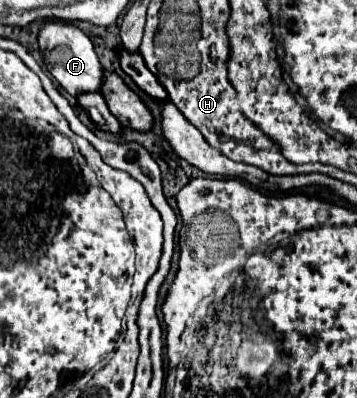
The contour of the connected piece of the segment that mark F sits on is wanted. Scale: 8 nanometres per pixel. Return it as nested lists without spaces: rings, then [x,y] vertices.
[[[45,21],[39,29],[37,41],[39,41],[39,51],[43,55],[47,71],[57,79],[57,83],[67,93],[79,95],[87,91],[99,91],[103,67],[93,51],[91,39],[79,27],[65,21]]]

